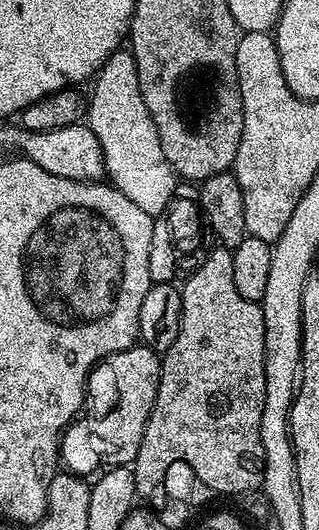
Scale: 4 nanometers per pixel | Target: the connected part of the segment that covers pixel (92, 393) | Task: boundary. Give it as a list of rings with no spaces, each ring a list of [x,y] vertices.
[[[137,345],[106,356],[92,368],[80,419],[84,423],[81,440],[86,448],[90,472],[135,463],[138,445],[142,445],[142,433],[146,433],[148,418],[158,397],[160,361],[157,352]]]

